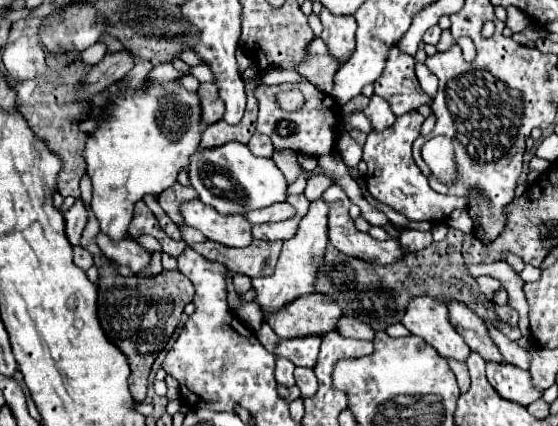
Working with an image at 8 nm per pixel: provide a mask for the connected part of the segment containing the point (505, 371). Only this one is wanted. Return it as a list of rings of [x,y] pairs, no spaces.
[[[488,360],[486,374],[488,374],[488,382],[494,386],[494,390],[500,392],[500,396],[504,396],[506,400],[514,400],[518,404],[528,406],[530,402],[534,402],[542,396],[542,392],[532,388],[530,374],[514,364],[502,364],[502,362]]]

